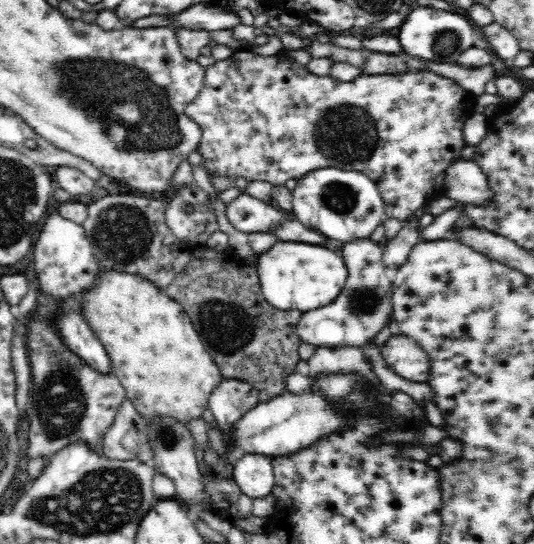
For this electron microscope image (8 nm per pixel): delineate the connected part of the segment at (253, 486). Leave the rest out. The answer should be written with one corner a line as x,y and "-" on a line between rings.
248,453
240,459
234,459
232,481
248,499
260,499
272,495
274,489
274,469
272,459
260,453

